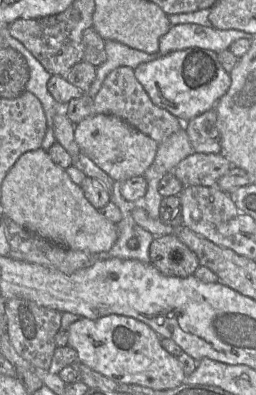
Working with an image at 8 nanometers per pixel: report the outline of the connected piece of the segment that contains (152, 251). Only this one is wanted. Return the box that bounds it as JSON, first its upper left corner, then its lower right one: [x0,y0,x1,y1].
[149,235,200,277]

